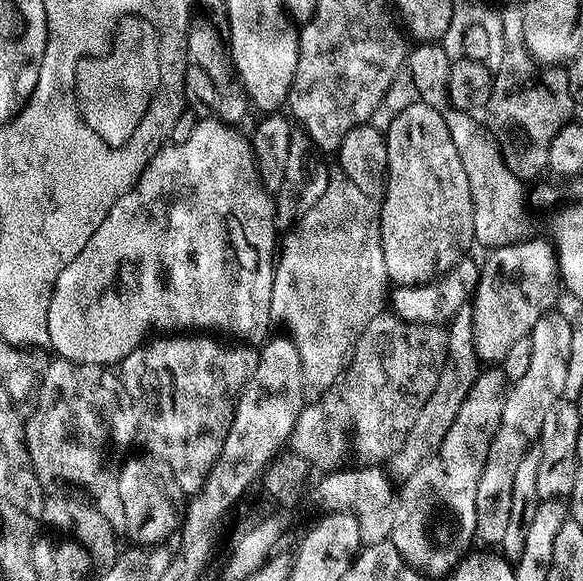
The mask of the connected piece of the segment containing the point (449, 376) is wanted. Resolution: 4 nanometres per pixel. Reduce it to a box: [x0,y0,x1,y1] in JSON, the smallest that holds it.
[386,306,482,480]

